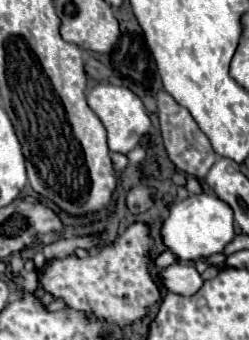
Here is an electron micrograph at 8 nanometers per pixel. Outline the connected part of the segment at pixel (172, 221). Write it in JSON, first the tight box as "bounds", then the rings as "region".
{"bounds":[161,193,233,261],"region":[[[209,193],[189,195],[185,201],[175,203],[169,211],[169,217],[161,225],[163,245],[181,261],[197,261],[221,253],[223,247],[233,241],[233,237],[233,211],[229,211],[229,205],[217,199],[217,195]]]}

